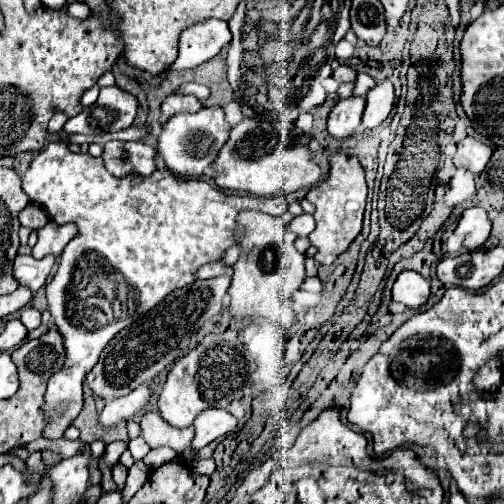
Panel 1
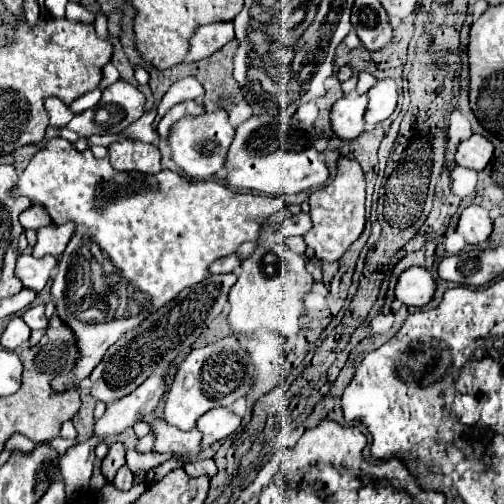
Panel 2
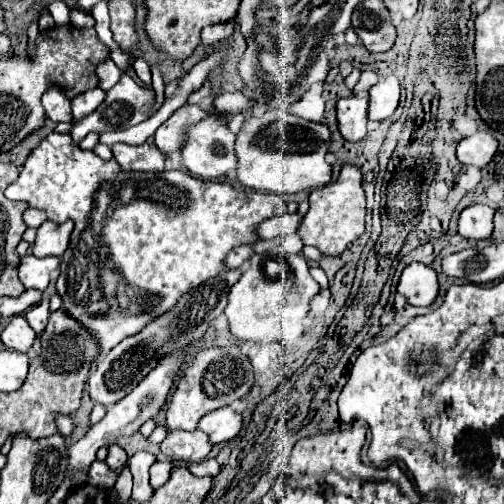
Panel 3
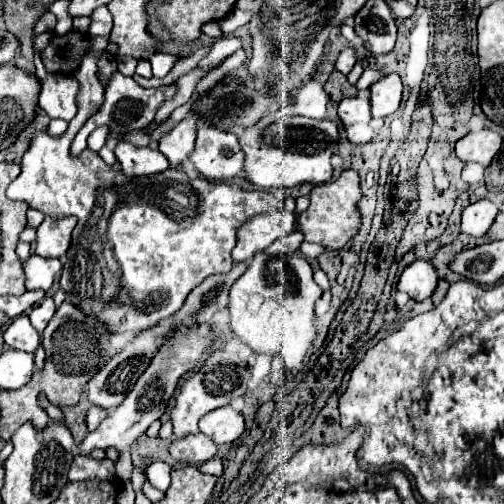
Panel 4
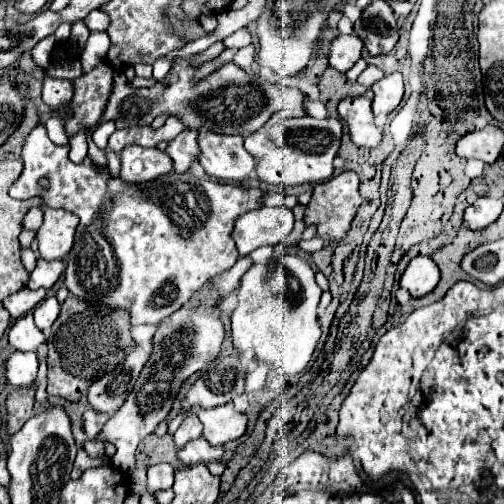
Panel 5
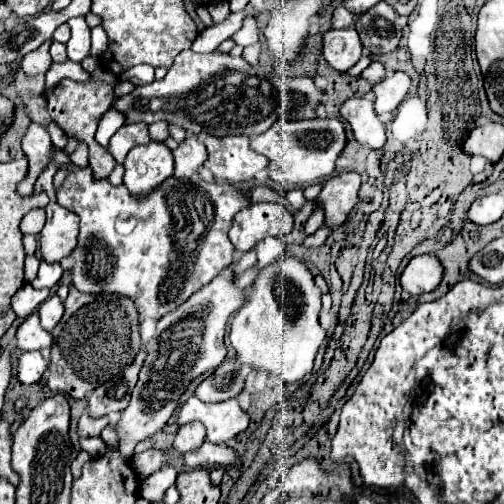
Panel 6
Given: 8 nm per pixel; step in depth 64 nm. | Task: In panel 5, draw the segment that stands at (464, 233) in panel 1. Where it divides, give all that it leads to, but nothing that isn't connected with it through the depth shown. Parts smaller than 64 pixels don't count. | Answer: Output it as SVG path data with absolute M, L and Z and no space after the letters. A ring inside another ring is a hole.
M478 198L464 212L464 224L470 230L484 230L490 226L502 212L502 200L496 198Z

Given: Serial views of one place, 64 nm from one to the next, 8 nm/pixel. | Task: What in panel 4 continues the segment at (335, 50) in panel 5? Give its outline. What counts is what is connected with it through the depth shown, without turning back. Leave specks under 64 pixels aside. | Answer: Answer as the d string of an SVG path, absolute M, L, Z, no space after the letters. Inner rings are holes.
M344 48L336 60L336 70L342 74L350 74L350 70L356 64L356 50L354 48Z

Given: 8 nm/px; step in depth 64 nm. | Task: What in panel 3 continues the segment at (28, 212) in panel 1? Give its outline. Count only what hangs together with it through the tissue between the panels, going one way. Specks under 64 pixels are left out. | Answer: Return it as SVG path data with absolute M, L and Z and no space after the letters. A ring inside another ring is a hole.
M28 208L28 210L22 214L22 218L24 218L24 224L26 224L28 228L38 228L38 226L42 226L42 224L48 220L46 212L34 210L34 208Z

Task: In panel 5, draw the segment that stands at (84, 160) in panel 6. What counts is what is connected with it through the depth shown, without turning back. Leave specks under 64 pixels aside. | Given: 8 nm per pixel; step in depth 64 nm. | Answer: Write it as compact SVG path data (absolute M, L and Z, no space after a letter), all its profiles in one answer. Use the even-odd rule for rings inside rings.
M78 132L70 138L70 160L80 164L88 154L88 142L84 140L84 132Z

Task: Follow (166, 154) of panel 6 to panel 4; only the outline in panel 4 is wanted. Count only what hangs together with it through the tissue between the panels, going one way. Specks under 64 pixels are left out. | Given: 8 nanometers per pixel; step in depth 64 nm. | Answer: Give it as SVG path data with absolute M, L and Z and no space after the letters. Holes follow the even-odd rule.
M118 142L114 148L114 154L126 176L158 174L170 166L170 162L162 156L162 152L156 148L150 148L150 146L140 148L130 142Z

